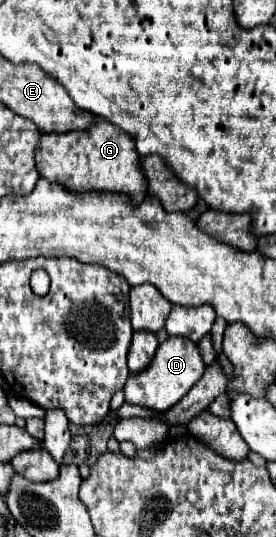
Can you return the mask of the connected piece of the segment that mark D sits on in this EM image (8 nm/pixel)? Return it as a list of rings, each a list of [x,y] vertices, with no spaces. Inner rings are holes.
[[[168,337],[164,343],[158,345],[154,359],[150,365],[140,373],[130,373],[126,385],[124,385],[124,397],[132,405],[140,407],[154,407],[158,411],[166,411],[174,407],[202,377],[206,369],[206,363],[202,361],[198,353],[198,345],[192,341],[186,341],[186,337]]]

